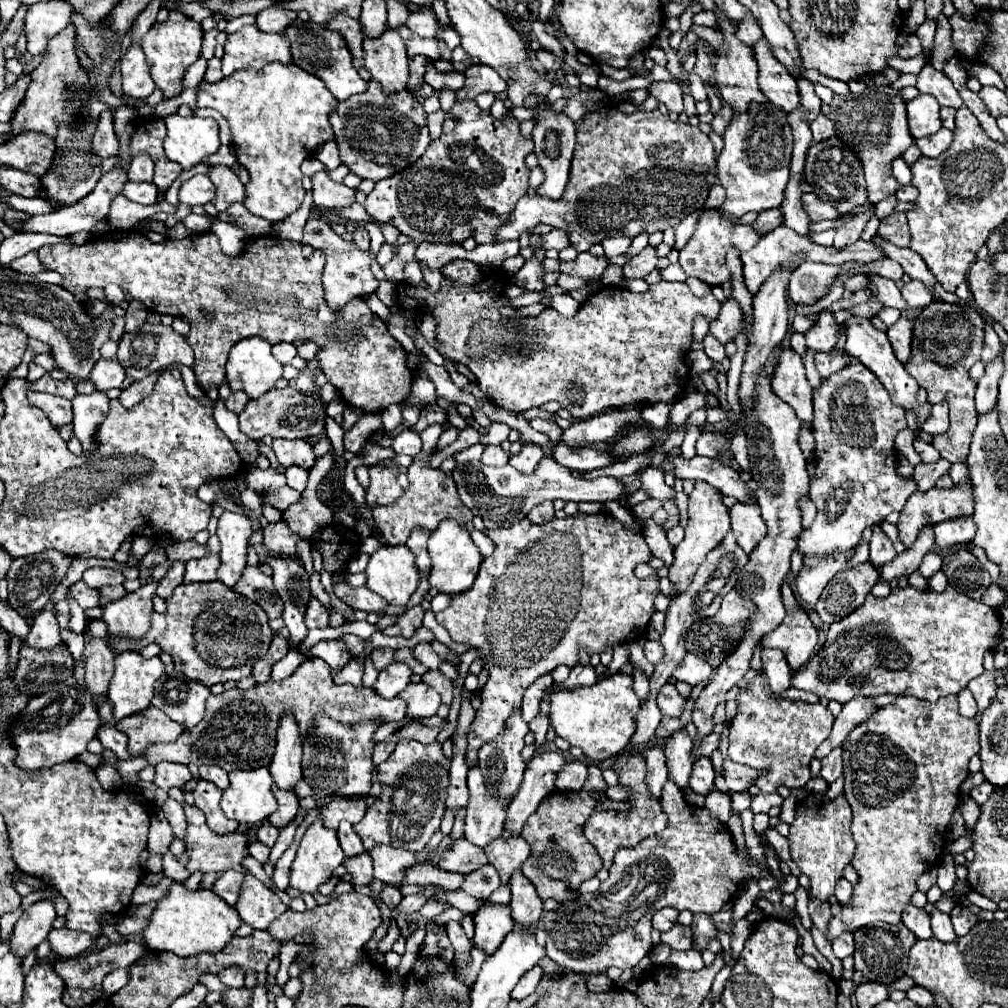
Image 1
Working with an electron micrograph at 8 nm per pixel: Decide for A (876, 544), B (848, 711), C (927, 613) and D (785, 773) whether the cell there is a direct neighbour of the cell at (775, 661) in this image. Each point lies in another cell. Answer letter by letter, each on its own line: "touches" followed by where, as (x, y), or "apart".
A: apart
B: apart
C: touches (790, 679)
D: touches (768, 685)

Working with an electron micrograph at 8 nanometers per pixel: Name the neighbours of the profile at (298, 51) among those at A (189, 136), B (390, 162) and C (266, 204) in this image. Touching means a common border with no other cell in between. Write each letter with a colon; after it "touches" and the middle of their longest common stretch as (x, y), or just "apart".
A: apart
B: touches (356, 93)
C: touches (318, 78)

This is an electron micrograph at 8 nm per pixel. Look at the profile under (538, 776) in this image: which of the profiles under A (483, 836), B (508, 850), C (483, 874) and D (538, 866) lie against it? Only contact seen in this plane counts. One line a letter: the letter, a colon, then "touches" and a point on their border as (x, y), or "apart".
A: touches (504, 817)
B: touches (511, 833)
C: apart
D: touches (534, 811)

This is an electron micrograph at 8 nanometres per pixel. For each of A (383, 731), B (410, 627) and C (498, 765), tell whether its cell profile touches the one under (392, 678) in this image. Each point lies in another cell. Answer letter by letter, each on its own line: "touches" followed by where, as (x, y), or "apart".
A: apart
B: apart
C: apart

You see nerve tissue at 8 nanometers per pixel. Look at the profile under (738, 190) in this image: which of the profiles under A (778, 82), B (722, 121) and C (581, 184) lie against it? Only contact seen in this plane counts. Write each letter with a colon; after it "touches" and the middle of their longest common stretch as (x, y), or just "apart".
A: touches (776, 107)
B: touches (727, 126)
C: touches (716, 170)

